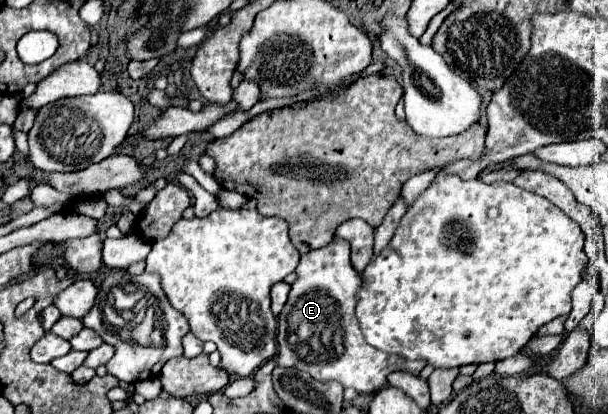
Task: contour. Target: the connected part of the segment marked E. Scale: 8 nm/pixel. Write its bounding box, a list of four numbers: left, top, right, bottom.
[276,239,424,393]

